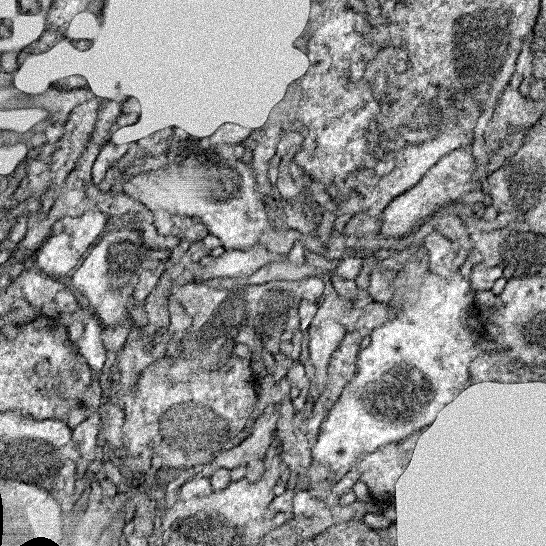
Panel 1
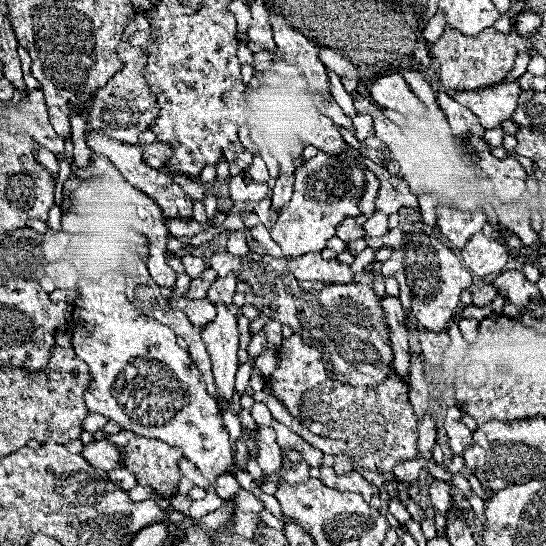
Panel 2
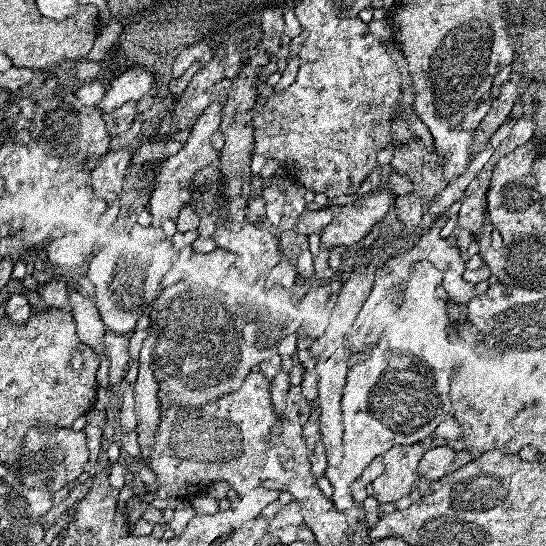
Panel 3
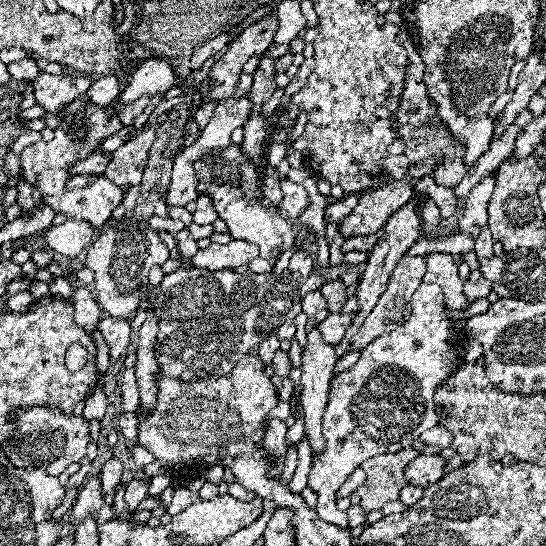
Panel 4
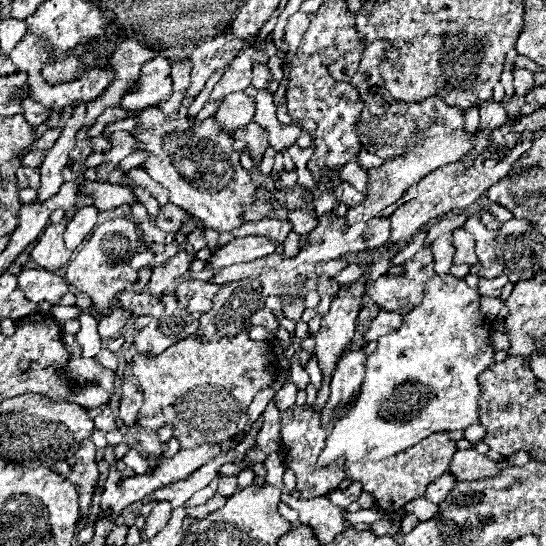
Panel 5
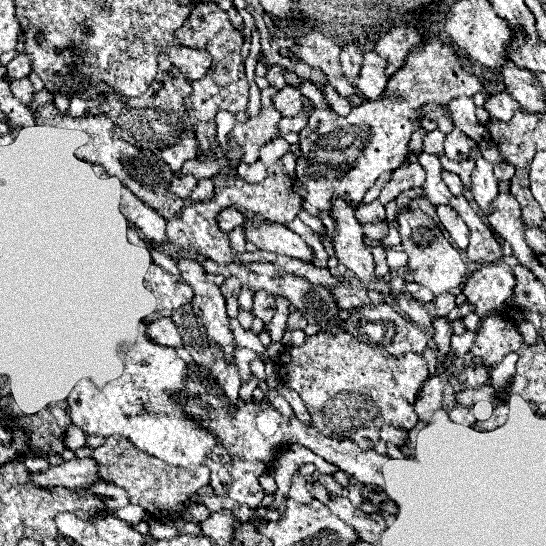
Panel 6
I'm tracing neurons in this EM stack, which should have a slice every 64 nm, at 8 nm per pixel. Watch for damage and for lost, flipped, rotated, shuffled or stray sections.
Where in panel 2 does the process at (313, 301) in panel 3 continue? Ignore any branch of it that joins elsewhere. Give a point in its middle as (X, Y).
(198, 287)

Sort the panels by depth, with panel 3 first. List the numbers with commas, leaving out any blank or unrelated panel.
3, 4, 2, 1, 5, 6

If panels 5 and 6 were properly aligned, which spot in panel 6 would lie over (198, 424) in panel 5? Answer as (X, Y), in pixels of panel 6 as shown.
(359, 429)

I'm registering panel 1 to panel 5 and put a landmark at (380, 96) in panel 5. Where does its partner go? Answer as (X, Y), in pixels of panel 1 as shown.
(386, 104)

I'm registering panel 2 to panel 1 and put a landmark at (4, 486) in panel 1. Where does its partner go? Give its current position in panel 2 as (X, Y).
(541, 488)

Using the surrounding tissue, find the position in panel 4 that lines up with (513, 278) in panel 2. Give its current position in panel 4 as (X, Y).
(38, 263)

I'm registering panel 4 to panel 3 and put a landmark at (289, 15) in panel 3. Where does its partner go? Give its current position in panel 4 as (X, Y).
(306, 7)

